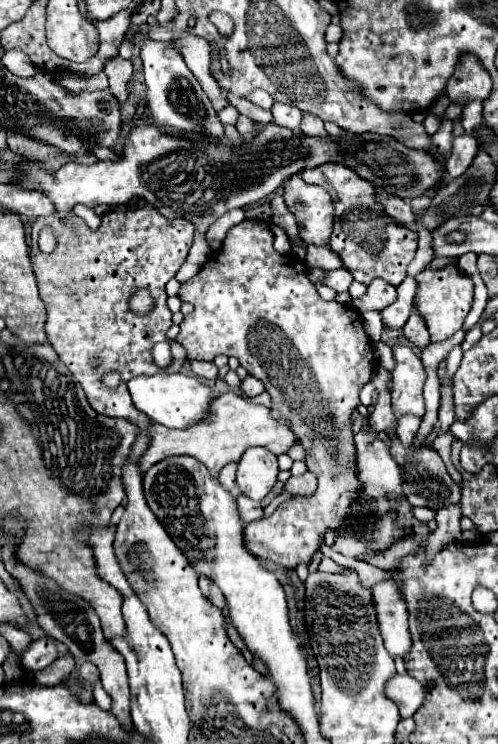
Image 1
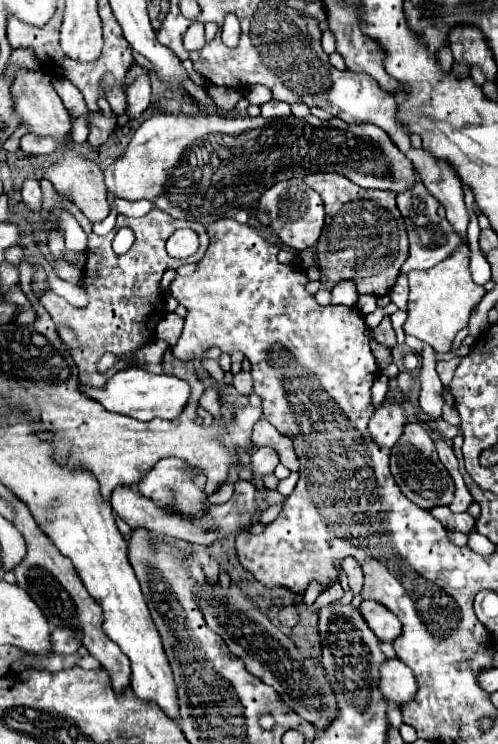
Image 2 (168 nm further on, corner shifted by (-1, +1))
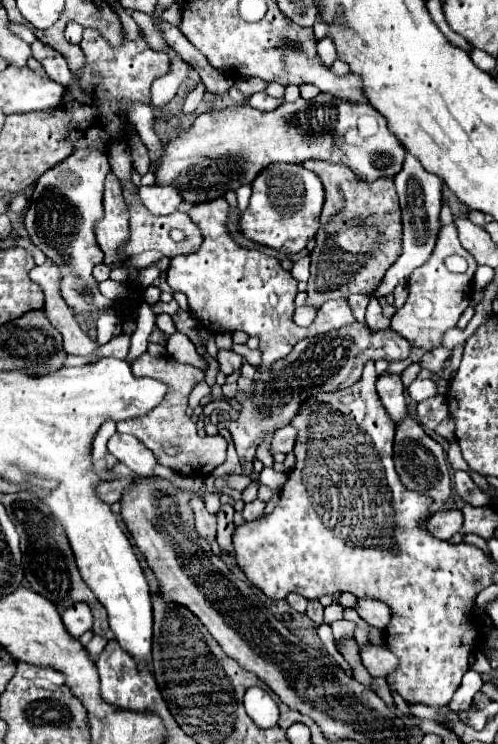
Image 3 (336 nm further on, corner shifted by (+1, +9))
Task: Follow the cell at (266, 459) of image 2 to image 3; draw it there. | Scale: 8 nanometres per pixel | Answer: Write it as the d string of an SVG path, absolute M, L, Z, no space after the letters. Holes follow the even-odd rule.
M284 426L280 430L274 432L274 438L272 438L272 444L270 444L270 452L276 454L276 452L284 452L288 454L292 450L296 442L296 430L292 426Z

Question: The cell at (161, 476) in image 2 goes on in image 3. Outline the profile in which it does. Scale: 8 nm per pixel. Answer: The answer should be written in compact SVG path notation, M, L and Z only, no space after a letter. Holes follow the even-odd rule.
M114 434L108 440L108 452L114 454L122 464L126 464L138 478L154 478L154 468L158 466L156 456L134 436Z

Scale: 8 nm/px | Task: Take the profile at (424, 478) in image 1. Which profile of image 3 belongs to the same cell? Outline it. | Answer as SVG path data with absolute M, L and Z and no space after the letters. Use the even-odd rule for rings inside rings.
M406 418L402 420L402 424L396 426L396 438L394 438L394 466L396 466L396 472L400 476L400 482L408 488L408 490L414 490L414 492L420 492L420 494L426 494L430 496L434 502L438 504L446 504L446 500L450 498L452 494L452 488L450 488L450 472L448 472L448 460L446 460L446 454L442 450L442 446L432 440L424 430L422 426L418 424L418 420L414 418Z

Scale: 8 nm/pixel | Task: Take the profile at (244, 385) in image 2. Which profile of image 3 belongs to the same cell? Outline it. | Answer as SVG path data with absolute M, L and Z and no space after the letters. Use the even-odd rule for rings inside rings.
M220 350L218 352L218 364L220 364L220 370L230 376L232 372L238 372L244 364L244 358L232 350Z

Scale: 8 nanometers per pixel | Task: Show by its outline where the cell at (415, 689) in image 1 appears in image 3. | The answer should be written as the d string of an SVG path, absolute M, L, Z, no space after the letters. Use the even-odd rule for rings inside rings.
M366 646L362 648L360 658L374 678L386 678L400 666L400 660L386 646Z

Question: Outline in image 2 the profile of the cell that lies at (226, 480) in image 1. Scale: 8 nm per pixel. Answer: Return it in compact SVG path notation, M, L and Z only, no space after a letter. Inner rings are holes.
M224 483L211 496L208 496L209 503L220 505L226 503L234 493L234 484Z

